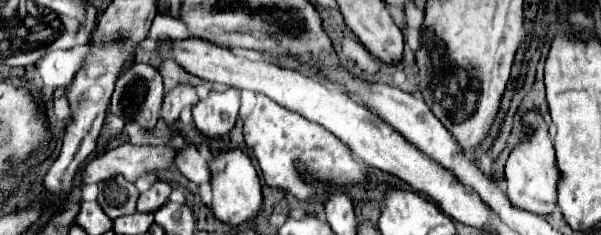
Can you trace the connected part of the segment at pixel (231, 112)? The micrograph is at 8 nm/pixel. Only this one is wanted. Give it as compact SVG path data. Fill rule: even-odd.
M229 87L225 91L209 91L209 97L193 107L193 121L197 129L209 137L221 137L229 133L239 113L239 89Z

